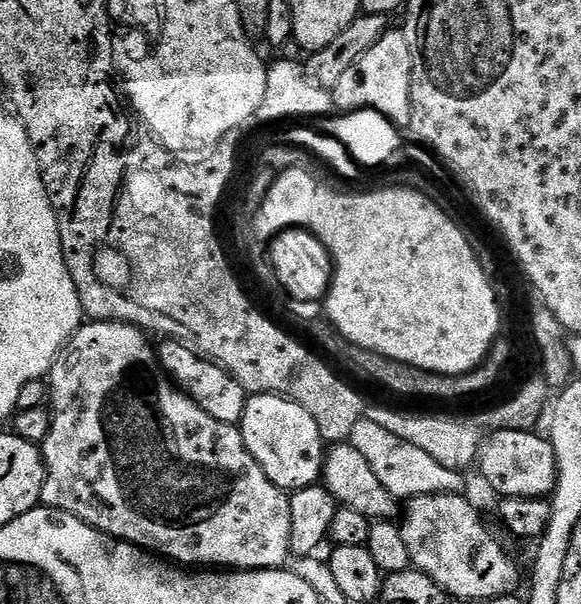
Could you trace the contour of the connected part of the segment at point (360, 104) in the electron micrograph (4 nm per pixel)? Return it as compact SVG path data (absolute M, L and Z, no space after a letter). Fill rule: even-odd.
M387 30L354 62L331 88L332 106L337 113L377 112L404 130L412 122L412 55L403 30Z

